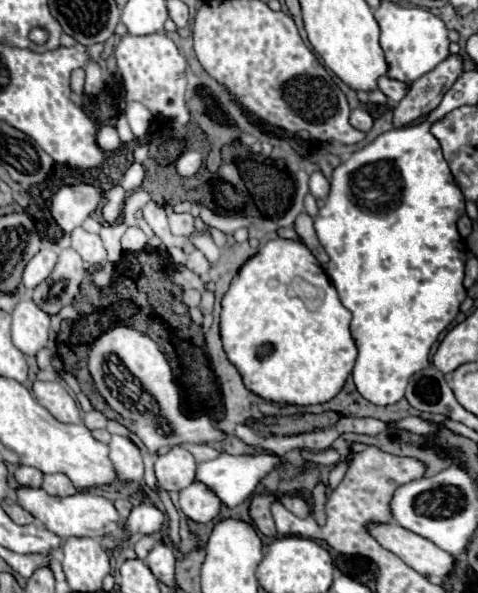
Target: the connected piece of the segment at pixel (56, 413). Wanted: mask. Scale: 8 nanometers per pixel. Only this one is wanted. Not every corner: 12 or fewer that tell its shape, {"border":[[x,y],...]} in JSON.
{"border":[[33,383],[35,399],[63,423],[81,423],[63,383]]}

